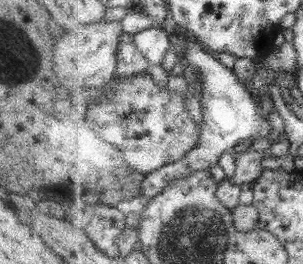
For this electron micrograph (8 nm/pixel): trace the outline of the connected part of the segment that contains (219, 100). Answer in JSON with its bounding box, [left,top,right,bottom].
[142,29,277,199]

